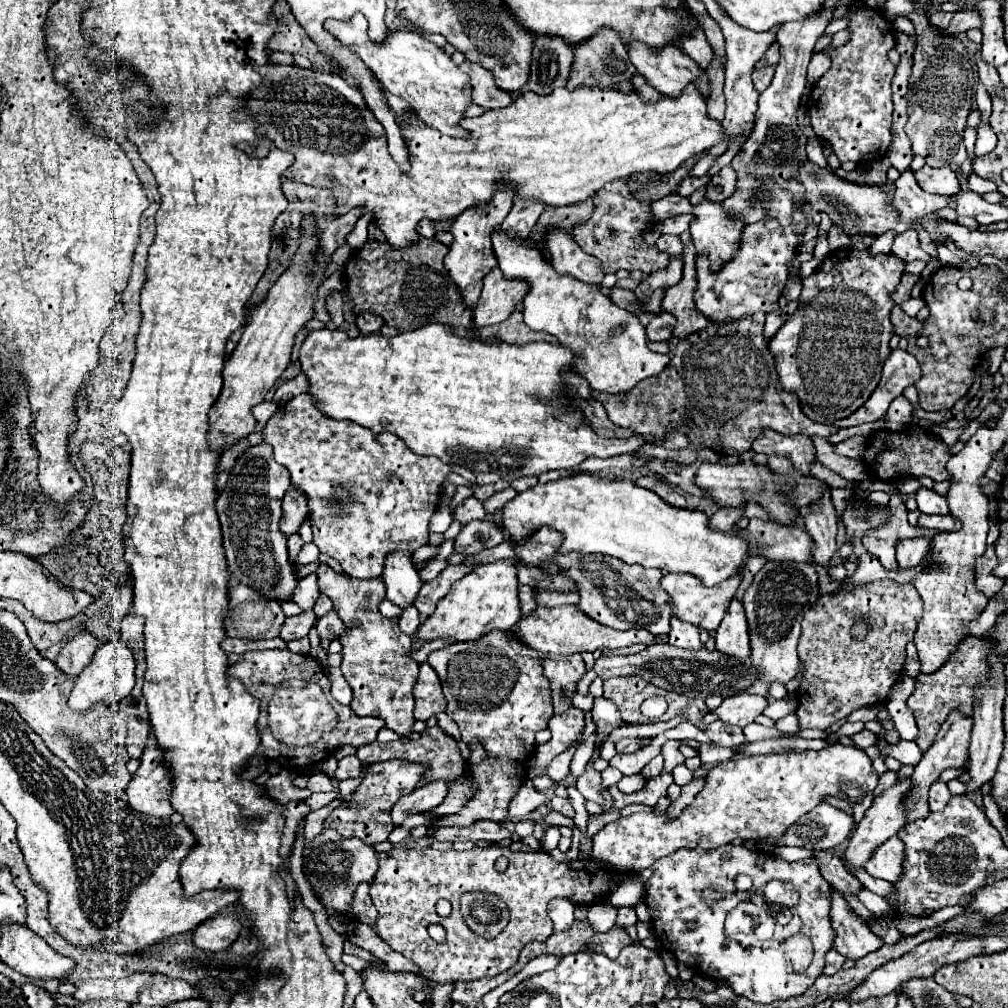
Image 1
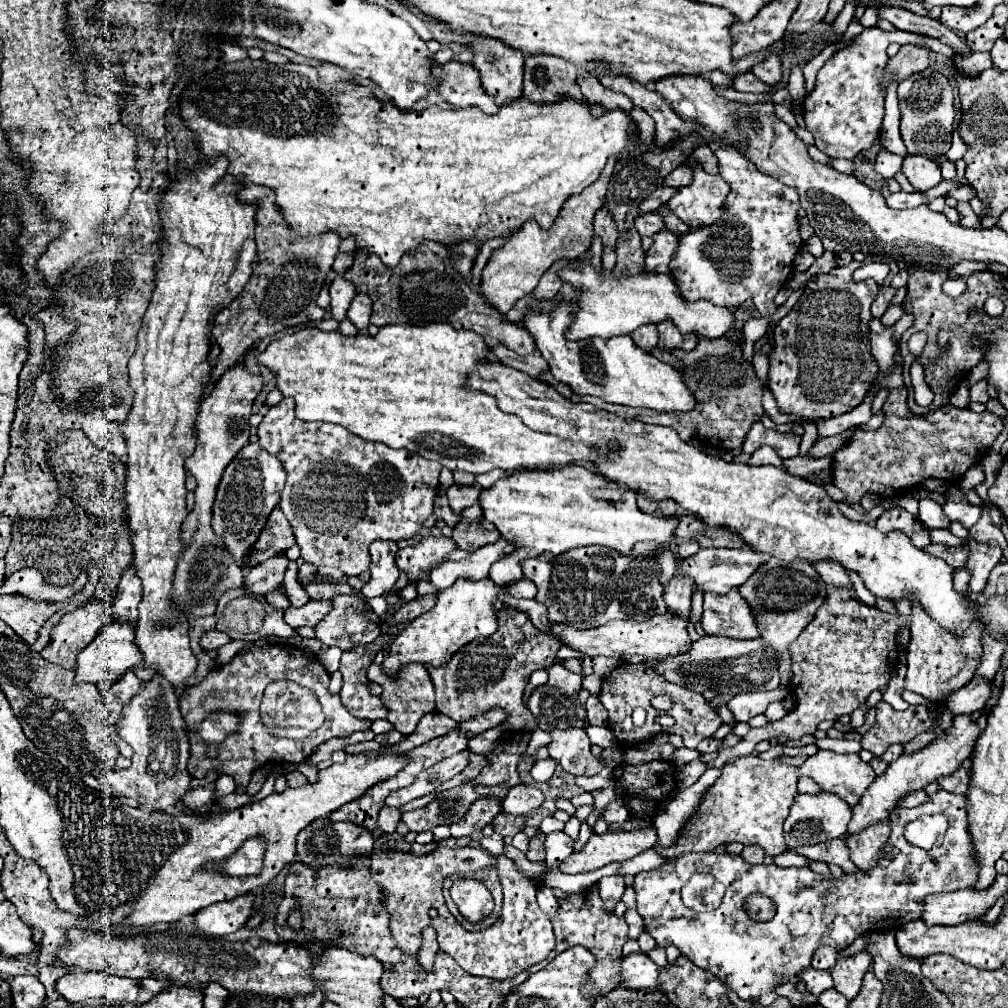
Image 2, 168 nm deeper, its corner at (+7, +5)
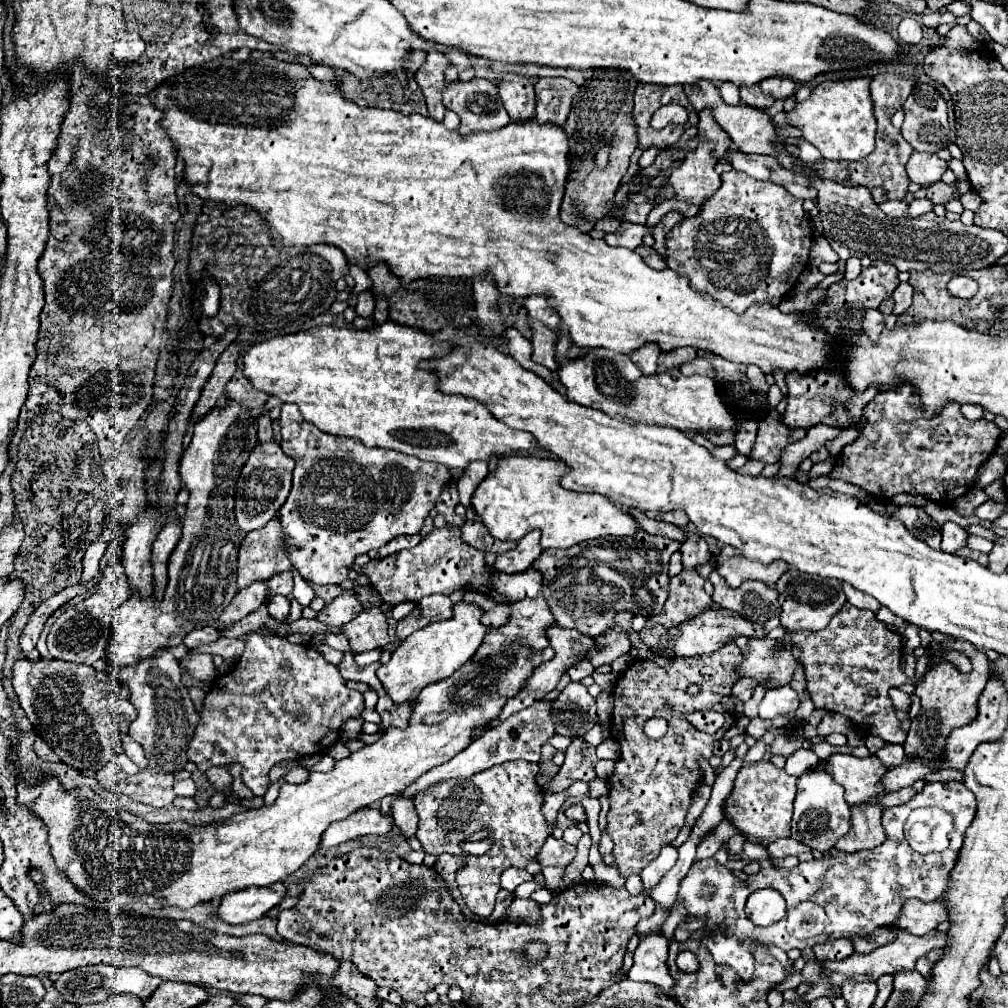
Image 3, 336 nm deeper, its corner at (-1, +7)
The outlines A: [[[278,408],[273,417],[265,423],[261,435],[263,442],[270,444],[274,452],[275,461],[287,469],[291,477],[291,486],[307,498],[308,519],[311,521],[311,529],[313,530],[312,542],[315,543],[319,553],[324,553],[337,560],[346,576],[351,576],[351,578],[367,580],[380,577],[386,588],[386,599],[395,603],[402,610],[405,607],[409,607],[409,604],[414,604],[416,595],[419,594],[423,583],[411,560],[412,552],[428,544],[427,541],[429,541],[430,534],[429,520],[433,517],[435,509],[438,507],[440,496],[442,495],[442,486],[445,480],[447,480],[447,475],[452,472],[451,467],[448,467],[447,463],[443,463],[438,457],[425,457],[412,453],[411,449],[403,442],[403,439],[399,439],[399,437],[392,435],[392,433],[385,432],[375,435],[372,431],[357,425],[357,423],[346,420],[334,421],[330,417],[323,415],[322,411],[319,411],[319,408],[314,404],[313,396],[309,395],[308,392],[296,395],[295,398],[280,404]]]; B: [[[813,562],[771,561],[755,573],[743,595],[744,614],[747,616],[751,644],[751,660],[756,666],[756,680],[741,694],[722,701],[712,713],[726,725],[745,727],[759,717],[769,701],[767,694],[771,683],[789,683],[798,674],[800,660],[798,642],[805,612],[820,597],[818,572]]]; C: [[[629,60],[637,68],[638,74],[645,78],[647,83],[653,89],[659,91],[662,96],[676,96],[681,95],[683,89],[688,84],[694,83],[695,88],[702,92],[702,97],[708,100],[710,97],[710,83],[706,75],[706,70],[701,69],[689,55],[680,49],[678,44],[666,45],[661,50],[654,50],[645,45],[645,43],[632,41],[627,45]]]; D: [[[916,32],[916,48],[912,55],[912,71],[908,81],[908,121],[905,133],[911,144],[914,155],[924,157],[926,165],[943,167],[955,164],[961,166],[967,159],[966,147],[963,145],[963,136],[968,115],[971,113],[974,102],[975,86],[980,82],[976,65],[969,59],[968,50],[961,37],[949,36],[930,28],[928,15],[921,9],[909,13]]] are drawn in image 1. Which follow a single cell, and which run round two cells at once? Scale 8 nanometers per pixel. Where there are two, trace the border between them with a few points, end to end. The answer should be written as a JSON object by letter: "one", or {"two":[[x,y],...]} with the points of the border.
{"A":{"two":[[411,552],[406,549],[393,550],[383,560],[380,576]]},"B":{"two":[[741,693],[763,694],[768,697]]},"C":"one","D":"one"}

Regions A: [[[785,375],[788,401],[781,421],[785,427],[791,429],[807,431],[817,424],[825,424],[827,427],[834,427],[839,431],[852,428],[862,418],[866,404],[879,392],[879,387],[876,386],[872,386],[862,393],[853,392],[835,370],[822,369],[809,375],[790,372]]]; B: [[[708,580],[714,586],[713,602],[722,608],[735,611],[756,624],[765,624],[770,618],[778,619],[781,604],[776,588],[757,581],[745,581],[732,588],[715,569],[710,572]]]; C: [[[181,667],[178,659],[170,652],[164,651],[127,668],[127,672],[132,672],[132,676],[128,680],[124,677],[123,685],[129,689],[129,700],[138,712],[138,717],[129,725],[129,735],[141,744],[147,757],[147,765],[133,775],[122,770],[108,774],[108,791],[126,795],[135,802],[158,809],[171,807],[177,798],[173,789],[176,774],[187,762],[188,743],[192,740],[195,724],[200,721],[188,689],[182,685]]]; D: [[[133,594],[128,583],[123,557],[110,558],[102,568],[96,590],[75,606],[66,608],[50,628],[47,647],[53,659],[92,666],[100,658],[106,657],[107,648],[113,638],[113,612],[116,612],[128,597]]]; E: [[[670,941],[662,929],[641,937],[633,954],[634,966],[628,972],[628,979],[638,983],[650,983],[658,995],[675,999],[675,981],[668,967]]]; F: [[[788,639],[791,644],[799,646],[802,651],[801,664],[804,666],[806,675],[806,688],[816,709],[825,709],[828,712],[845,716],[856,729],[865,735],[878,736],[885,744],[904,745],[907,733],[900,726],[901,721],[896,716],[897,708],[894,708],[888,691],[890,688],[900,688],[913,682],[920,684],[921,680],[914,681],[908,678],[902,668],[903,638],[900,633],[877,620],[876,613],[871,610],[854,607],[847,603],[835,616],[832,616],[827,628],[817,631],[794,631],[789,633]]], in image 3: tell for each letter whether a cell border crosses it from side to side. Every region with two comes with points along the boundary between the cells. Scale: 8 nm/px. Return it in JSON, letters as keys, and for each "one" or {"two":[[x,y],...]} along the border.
{"A":"one","B":"one","C":"one","D":"one","E":"one","F":"one"}

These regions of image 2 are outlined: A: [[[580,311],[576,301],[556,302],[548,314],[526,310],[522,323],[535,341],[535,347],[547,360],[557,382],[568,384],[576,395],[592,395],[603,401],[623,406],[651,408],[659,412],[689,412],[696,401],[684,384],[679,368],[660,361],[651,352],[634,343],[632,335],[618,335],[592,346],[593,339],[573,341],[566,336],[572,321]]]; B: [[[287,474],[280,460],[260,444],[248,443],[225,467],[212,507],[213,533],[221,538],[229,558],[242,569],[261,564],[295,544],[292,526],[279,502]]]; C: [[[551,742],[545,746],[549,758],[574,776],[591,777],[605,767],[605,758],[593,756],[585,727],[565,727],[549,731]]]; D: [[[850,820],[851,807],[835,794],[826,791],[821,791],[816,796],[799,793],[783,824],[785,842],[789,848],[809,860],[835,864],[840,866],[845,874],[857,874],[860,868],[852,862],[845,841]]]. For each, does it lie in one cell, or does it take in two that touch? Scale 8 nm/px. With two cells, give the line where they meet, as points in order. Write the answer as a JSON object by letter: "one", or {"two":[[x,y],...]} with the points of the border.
{"A":"one","B":{"two":[[278,505],[267,516],[259,537],[249,555],[250,559],[247,562],[247,567]]},"C":"one","D":{"two":[[844,837],[840,836],[810,845],[800,845],[794,850]]}}

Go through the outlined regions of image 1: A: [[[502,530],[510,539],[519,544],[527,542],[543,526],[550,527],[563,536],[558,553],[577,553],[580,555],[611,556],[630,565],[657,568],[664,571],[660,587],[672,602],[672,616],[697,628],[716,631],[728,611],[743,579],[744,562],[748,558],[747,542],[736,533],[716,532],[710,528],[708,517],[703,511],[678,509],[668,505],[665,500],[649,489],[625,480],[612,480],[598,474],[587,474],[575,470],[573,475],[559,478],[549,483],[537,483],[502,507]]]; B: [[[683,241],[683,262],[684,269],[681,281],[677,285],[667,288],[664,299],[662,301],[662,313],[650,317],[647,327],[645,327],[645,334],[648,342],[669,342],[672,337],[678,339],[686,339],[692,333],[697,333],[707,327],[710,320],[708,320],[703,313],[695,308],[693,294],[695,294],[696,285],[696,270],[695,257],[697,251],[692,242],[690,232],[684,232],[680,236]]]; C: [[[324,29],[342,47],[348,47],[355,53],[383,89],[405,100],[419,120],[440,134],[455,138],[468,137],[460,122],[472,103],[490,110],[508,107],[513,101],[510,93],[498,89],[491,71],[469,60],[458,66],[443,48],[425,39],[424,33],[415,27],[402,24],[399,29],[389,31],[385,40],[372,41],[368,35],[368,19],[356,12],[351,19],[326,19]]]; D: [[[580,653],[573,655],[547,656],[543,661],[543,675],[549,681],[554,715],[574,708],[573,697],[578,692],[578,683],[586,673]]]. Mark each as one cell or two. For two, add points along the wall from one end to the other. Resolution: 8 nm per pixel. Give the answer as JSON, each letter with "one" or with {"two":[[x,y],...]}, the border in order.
{"A":{"two":[[743,566],[728,578],[713,586],[704,585],[693,574],[683,572],[664,573]]},"B":{"two":[[662,312],[668,312],[675,320],[672,326],[672,336]]},"C":{"two":[[460,66],[460,69],[469,79],[472,102]]},"D":"one"}

